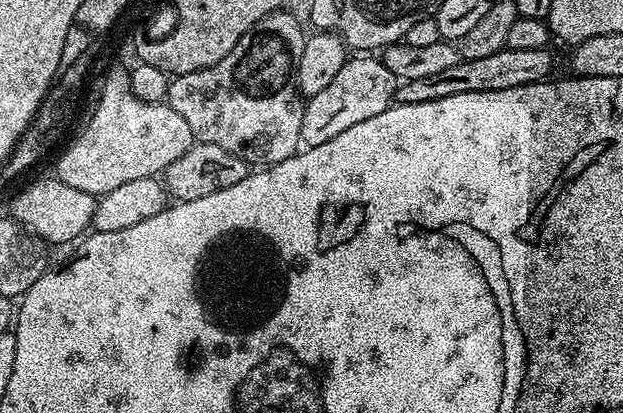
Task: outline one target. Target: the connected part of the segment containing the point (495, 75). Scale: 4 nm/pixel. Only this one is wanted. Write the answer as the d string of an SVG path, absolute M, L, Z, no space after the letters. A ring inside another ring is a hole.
M506 46L500 53L489 57L462 59L449 69L443 69L432 77L416 77L399 82L394 93L394 103L416 105L420 101L436 101L440 97L452 97L456 93L488 93L500 89L516 89L520 85L532 85L549 80L555 74L554 55L550 49L512 49Z

